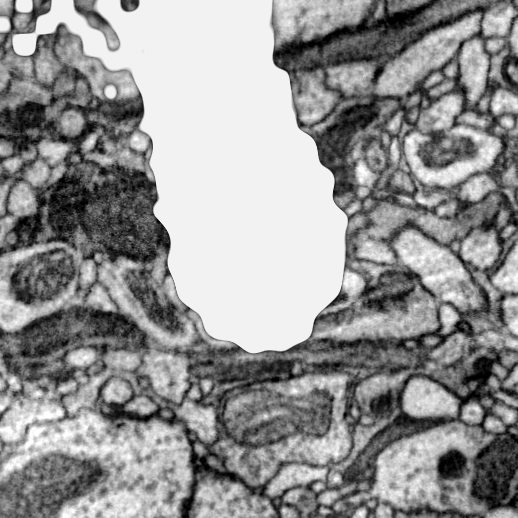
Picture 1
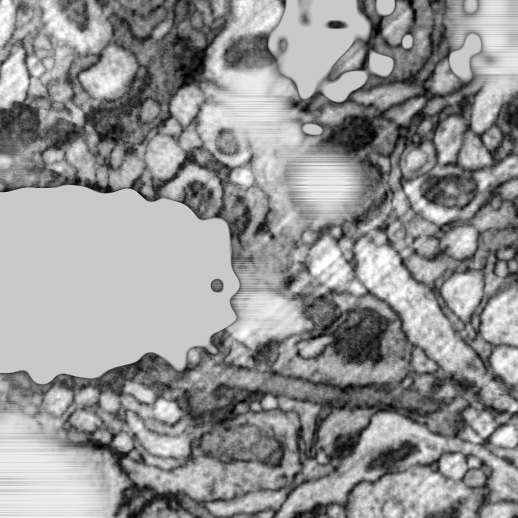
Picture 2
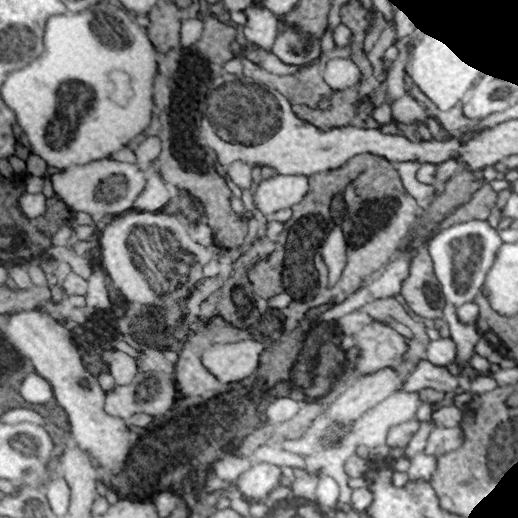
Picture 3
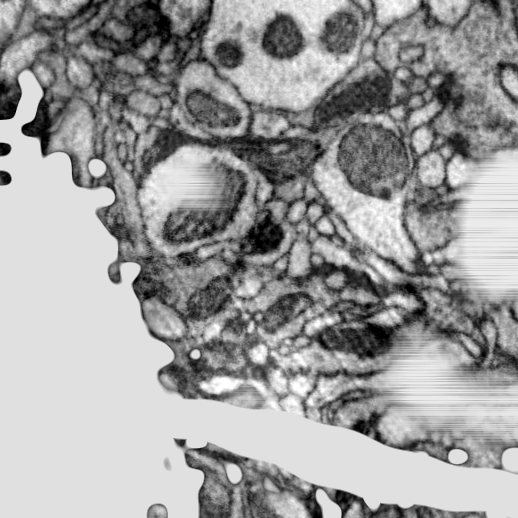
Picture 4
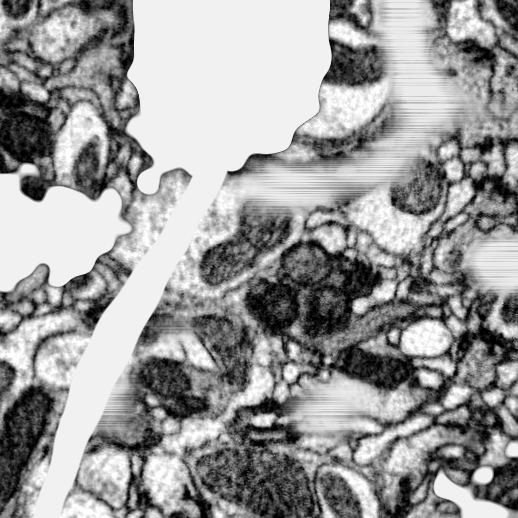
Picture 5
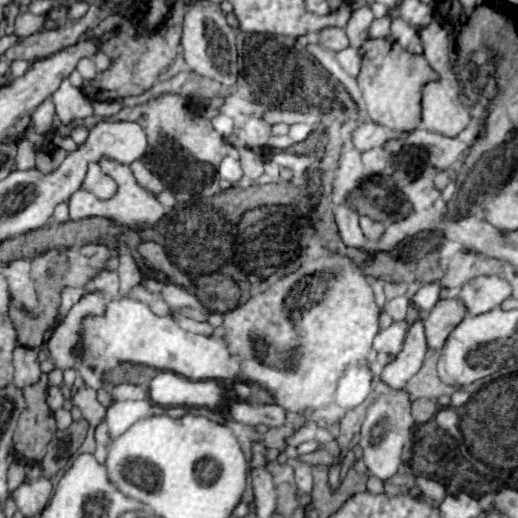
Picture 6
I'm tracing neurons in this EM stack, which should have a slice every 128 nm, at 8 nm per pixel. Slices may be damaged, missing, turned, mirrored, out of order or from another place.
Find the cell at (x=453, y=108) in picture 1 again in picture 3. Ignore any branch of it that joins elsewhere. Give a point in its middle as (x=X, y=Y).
(x=266, y=60)

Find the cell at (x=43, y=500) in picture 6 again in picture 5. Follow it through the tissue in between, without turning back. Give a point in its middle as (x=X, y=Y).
(x=463, y=24)

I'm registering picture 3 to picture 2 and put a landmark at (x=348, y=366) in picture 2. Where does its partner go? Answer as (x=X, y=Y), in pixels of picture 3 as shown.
(x=371, y=237)

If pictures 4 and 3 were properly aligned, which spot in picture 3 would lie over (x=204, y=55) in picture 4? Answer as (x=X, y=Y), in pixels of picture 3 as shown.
(x=45, y=161)

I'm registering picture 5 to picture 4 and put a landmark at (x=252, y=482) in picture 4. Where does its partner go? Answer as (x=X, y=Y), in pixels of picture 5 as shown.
(x=311, y=469)

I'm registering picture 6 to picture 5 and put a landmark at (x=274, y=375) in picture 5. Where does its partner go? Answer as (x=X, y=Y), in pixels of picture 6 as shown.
(x=266, y=181)

